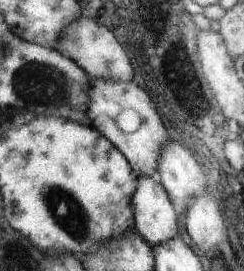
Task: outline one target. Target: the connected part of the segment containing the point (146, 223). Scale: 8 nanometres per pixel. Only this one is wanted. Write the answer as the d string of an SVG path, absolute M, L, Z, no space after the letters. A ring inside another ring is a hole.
M139 177L139 187L131 200L135 211L135 231L154 247L170 245L176 239L176 217L171 198L153 177Z

